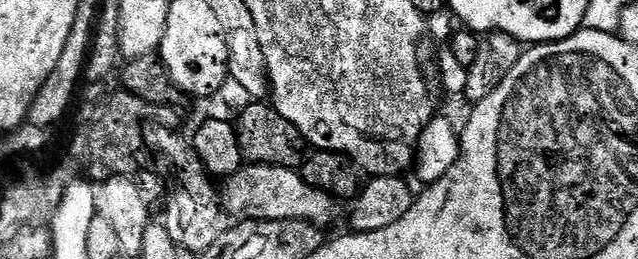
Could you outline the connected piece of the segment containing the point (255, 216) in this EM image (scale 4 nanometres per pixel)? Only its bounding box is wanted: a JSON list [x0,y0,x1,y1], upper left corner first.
[222,164,337,228]

